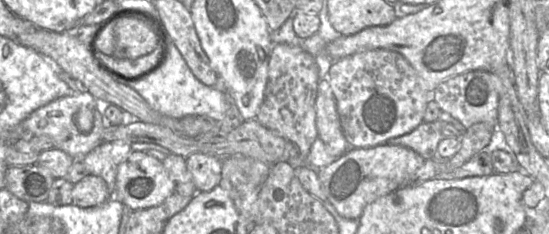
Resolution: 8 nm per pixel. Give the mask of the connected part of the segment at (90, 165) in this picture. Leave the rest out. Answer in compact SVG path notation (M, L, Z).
M127 140L102 142L80 159L89 175L103 178L108 188L115 191L117 168L132 151Z

